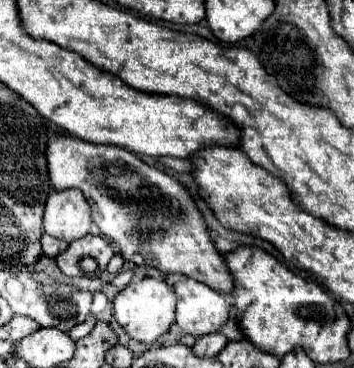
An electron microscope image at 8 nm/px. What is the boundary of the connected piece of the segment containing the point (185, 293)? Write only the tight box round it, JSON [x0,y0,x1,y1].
[174,279,230,337]

